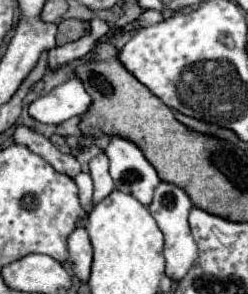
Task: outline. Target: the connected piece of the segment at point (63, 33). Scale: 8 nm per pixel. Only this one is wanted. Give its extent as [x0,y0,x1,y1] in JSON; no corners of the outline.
[56,19,88,45]

